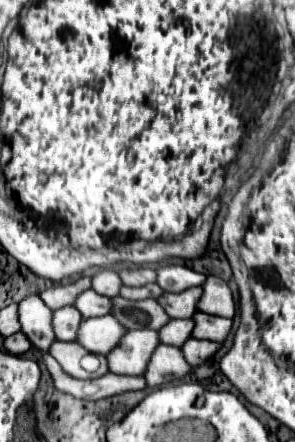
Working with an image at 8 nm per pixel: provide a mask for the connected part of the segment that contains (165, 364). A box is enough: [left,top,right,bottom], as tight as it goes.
[142,344,190,388]

